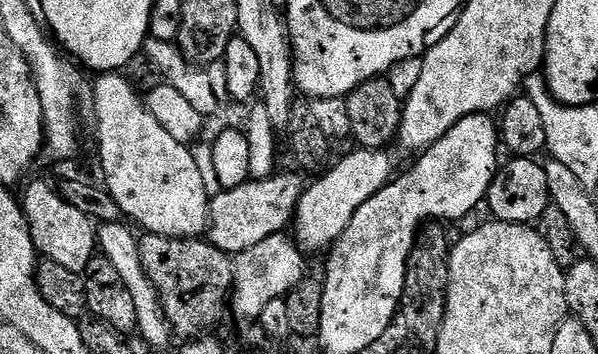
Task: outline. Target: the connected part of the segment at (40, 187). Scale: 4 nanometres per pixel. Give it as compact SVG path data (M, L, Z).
M47 183L33 184L32 187L28 189L27 196L22 196L21 206L24 215L27 216L29 233L33 239L36 252L38 252L46 262L56 263L70 271L86 272L89 261L96 258L97 255L97 227L93 220L85 213L81 213L81 209L73 209L73 205L69 205L69 201L65 201L59 196L56 188L52 186L52 184L50 187Z

